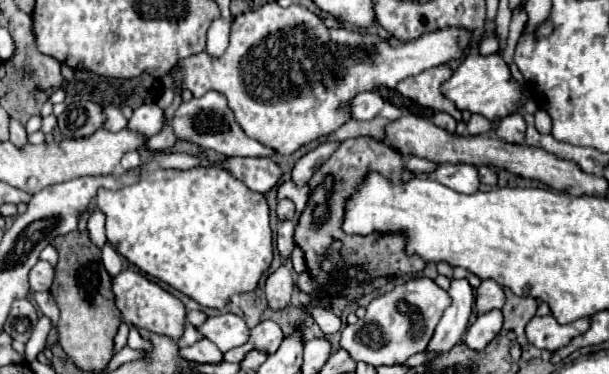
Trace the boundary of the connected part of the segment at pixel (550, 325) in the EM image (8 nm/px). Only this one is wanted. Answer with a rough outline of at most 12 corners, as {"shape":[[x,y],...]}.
{"shape":[[534,316],[526,338],[536,348],[560,350],[590,328],[590,318],[558,324]]}

